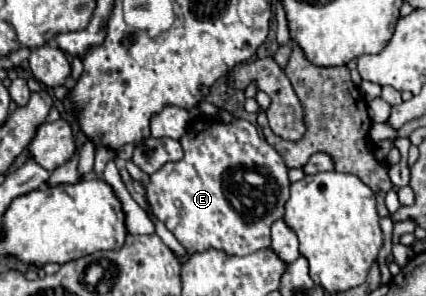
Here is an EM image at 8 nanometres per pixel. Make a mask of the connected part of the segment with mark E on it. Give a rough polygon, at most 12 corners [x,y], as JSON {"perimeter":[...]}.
{"perimeter":[[194,120],[148,202],[188,252],[270,246],[290,192],[248,120]]}

